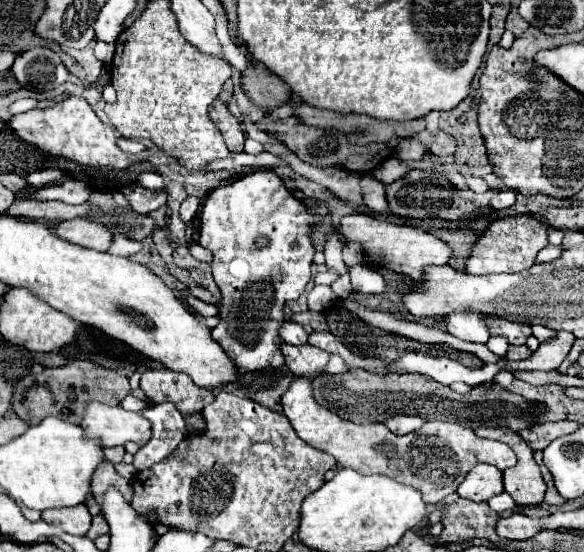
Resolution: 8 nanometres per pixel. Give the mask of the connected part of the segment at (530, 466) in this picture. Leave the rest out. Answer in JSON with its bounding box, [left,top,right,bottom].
[476,428,546,506]

